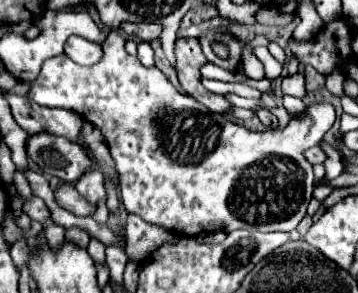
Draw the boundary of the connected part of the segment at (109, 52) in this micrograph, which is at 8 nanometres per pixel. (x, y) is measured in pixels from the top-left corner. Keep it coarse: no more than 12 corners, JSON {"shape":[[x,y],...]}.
{"shape":[[110,30],[28,98],[102,132],[122,204],[184,236],[292,232],[318,182],[308,106],[250,132]]}

